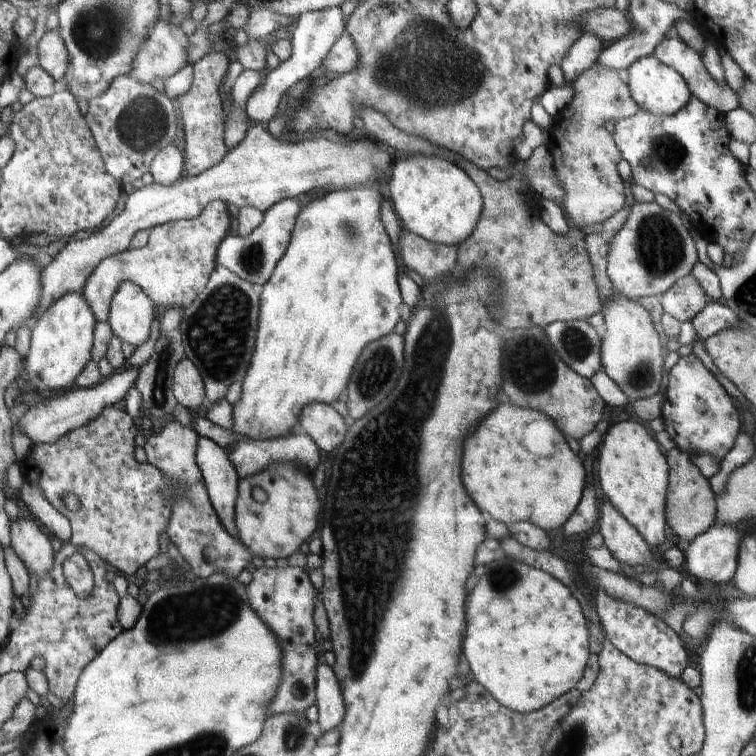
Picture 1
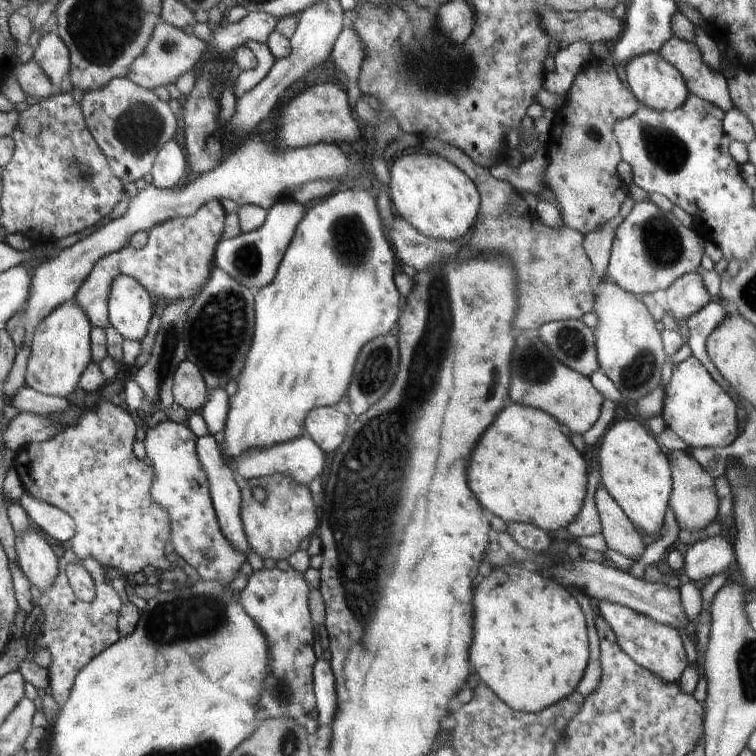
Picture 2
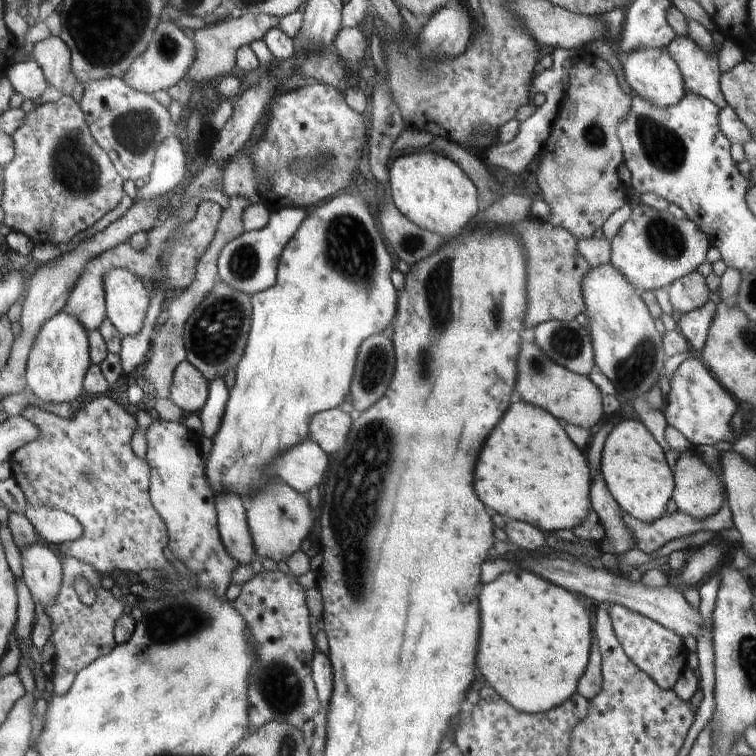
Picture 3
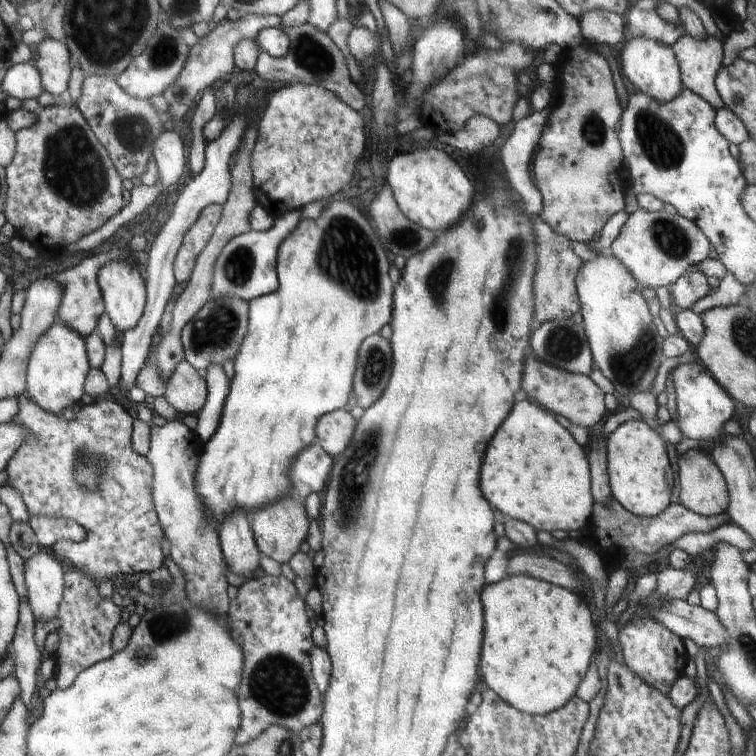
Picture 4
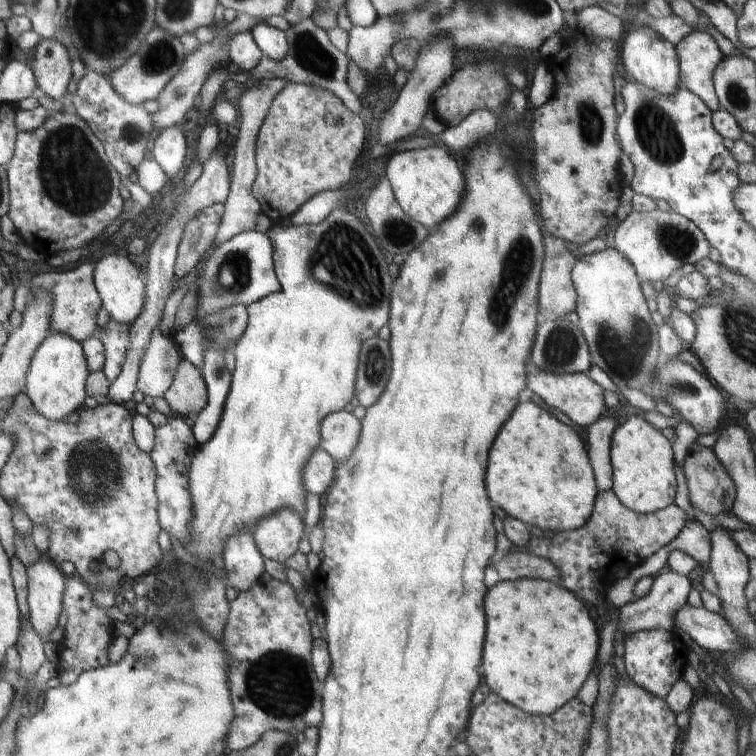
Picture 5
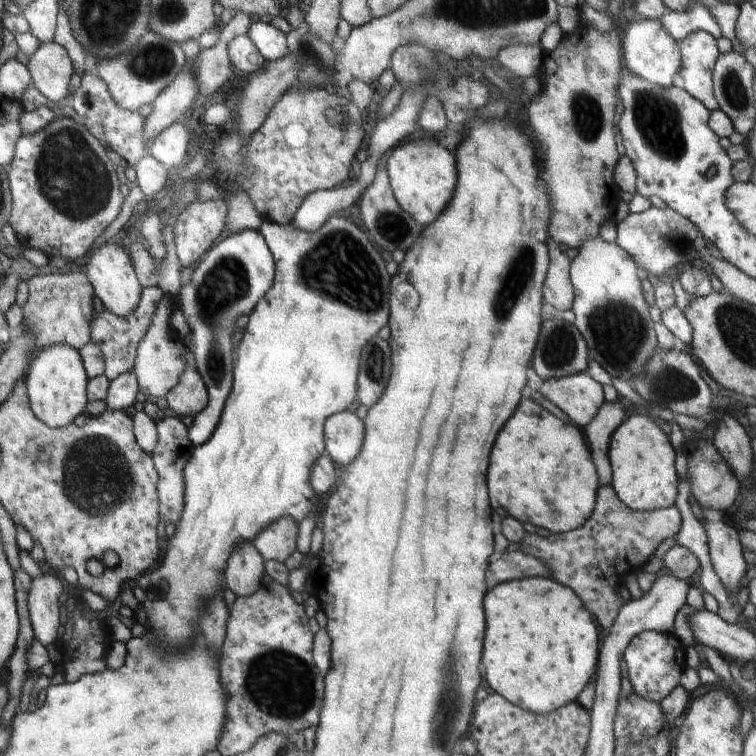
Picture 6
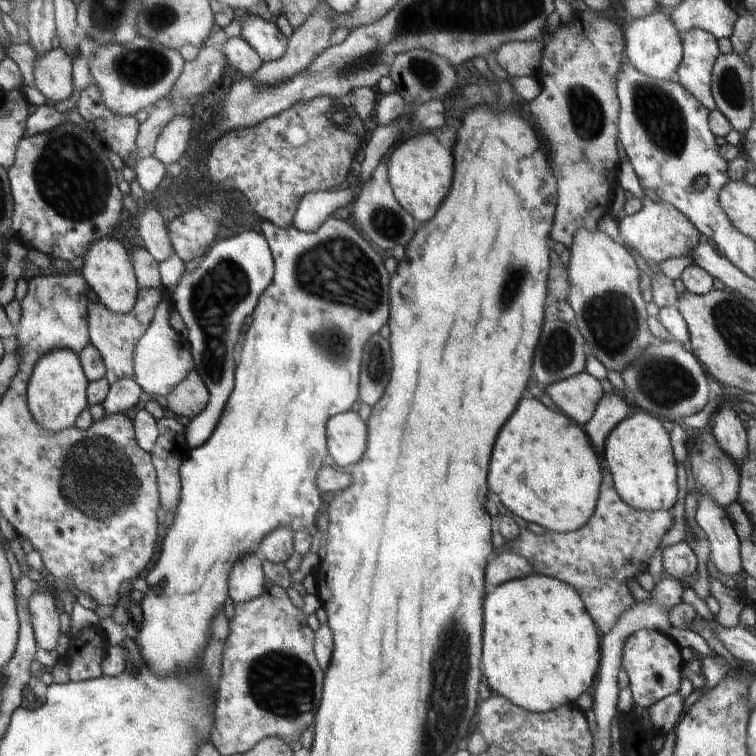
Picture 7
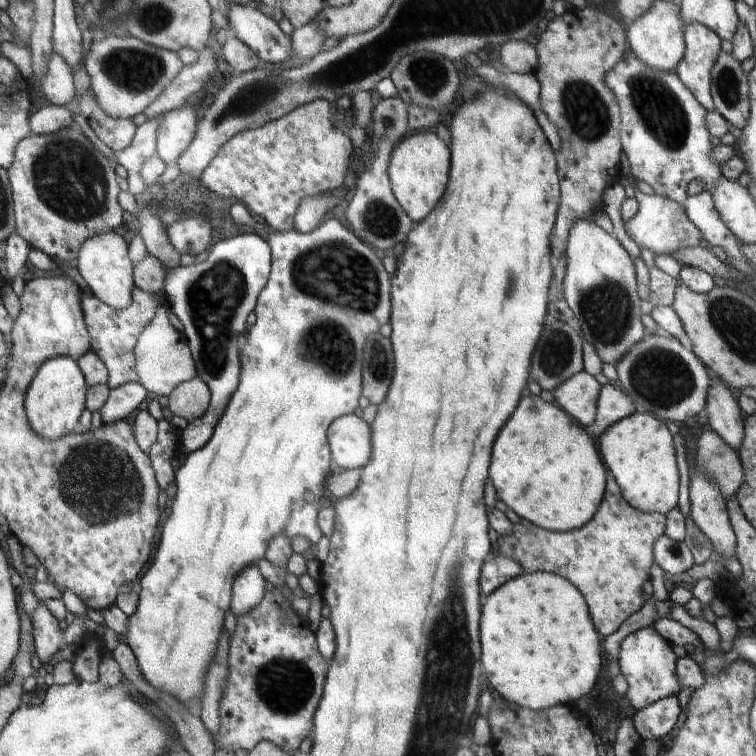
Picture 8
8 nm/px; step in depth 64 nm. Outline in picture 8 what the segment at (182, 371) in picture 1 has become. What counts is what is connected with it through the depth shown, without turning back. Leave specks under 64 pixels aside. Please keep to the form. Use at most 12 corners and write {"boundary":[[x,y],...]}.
{"boundary":[[197,374],[170,394],[173,415],[188,422],[209,409],[212,392]]}

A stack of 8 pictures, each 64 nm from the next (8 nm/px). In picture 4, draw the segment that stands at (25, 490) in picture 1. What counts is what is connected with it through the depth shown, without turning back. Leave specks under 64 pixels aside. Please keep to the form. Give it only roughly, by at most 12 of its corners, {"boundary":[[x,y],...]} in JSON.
{"boundary":[[30,514],[43,548],[82,543],[86,528],[67,517]]}

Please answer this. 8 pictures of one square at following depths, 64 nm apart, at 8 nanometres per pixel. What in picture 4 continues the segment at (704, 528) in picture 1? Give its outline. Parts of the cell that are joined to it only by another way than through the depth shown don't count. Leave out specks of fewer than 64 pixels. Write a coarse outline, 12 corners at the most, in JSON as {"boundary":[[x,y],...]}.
{"boundary":[[708,456],[678,458],[678,503],[704,517],[729,506],[728,484]]}

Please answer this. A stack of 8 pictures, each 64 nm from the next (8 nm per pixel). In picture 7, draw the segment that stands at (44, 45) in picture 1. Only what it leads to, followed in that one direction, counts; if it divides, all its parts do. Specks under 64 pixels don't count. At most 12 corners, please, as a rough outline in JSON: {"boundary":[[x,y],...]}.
{"boundary":[[61,46],[36,56],[34,85],[72,98],[74,60]]}

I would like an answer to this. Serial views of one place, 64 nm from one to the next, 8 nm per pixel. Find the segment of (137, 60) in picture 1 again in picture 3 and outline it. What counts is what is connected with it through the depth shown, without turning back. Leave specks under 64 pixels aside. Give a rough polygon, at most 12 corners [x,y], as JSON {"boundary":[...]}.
{"boundary":[[174,21],[156,26],[122,79],[152,95],[187,76],[195,41]]}

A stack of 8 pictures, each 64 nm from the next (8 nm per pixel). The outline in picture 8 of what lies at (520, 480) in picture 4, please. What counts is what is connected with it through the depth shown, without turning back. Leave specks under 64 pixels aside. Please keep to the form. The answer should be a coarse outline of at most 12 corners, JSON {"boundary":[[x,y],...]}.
{"boundary":[[524,396],[490,482],[518,519],[582,529],[605,495],[592,438]]}

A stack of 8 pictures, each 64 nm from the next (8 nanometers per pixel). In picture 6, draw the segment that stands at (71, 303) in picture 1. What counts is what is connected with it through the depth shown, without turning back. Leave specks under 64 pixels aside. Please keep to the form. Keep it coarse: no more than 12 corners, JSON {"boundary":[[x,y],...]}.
{"boundary":[[70,343],[37,352],[26,378],[52,427],[86,414],[91,377]]}

